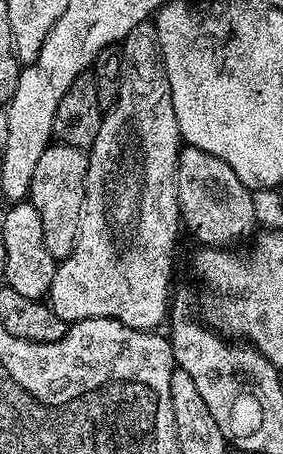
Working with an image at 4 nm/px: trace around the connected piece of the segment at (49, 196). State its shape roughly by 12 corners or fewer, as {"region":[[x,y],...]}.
{"region":[[57,141],[32,169],[28,201],[55,261],[76,245],[87,169]]}

